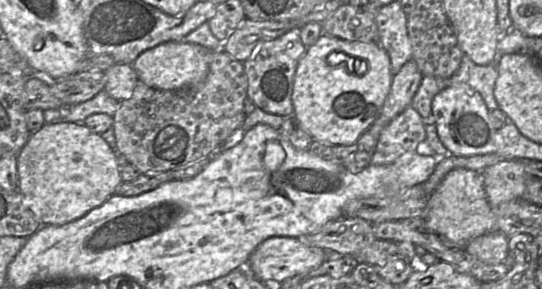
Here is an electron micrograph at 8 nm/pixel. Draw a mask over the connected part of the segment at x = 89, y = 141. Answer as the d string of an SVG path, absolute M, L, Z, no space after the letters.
M45 123L40 130L30 135L26 144L17 154L17 171L18 191L22 194L25 205L38 219L38 221L41 223L41 226L64 225L85 216L91 210L100 207L110 196L114 195L116 188L122 183L120 168L117 162L117 153L113 149L111 149L111 147L100 134L90 131L90 129L87 128L83 123Z

